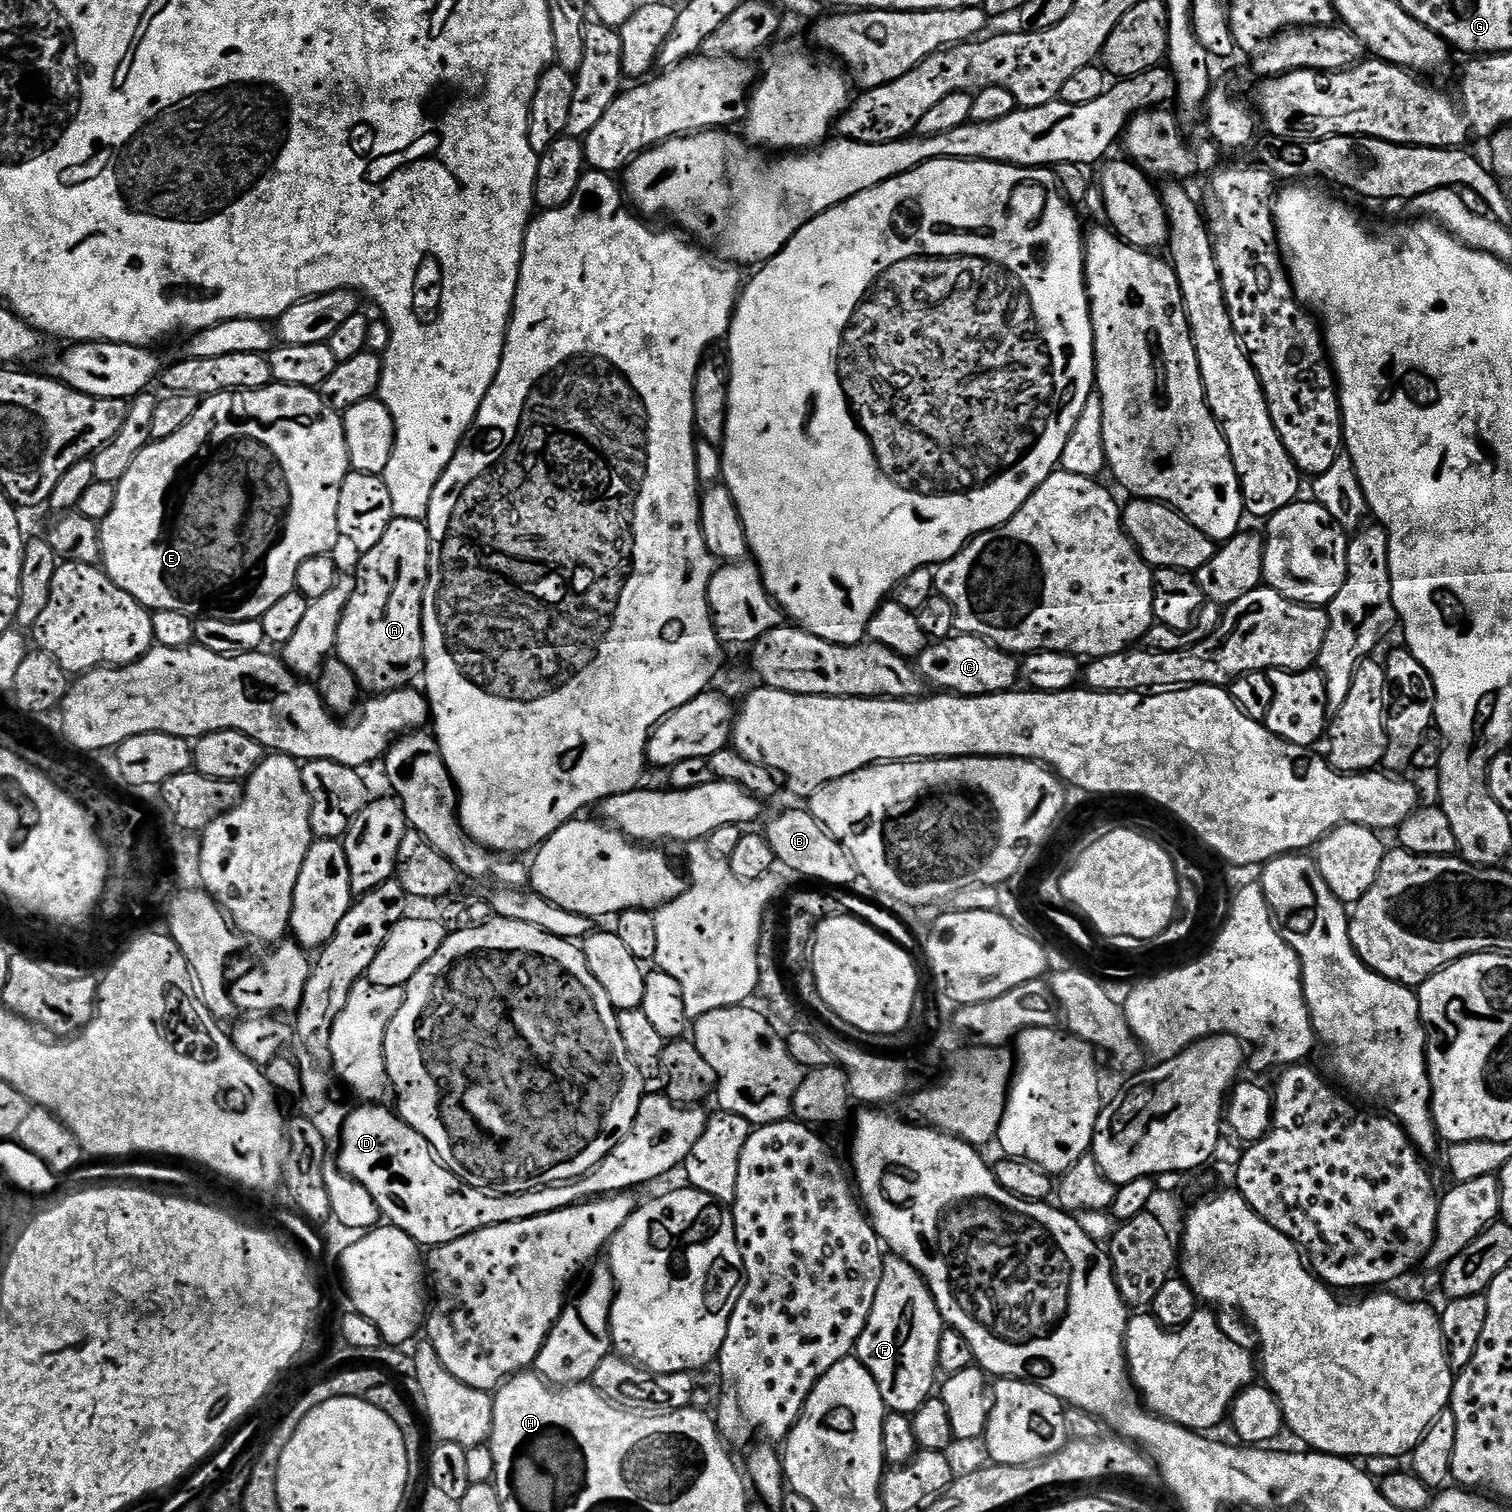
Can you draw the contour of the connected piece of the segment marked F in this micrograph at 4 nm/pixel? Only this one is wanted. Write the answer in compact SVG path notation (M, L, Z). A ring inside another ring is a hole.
M885 1255L882 1282L878 1282L878 1294L874 1294L874 1306L854 1356L878 1382L888 1412L917 1412L933 1395L938 1377L938 1342L945 1327L927 1280L902 1257Z

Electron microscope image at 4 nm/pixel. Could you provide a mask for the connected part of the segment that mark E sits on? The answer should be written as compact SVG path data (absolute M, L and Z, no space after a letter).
M273 382L264 388L203 397L198 410L194 410L194 418L190 418L190 422L186 422L186 426L182 426L178 434L170 434L170 438L153 440L147 444L116 485L114 506L110 514L99 521L102 546L100 559L104 573L111 578L114 586L122 586L122 590L126 590L130 598L152 612L178 610L178 614L205 620L218 618L222 622L259 621L262 614L270 610L270 606L275 606L285 594L294 591L298 566L302 566L306 558L327 556L336 543L341 543L342 537L338 530L338 494L349 471L344 417L320 397L317 389Z

